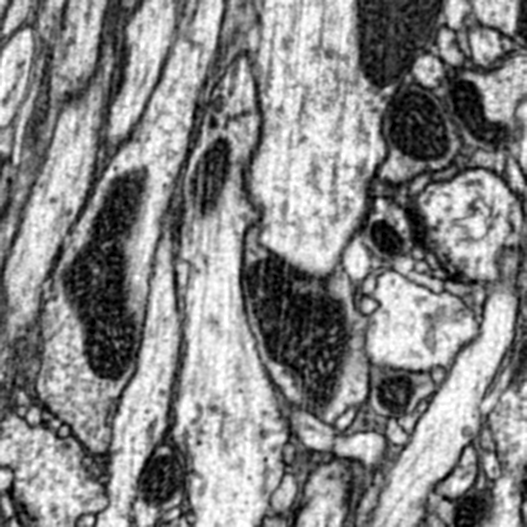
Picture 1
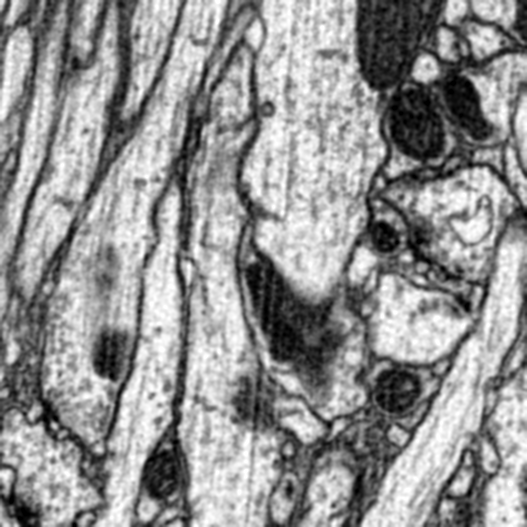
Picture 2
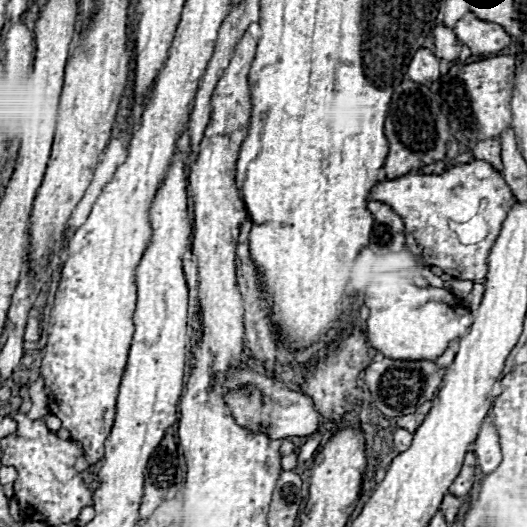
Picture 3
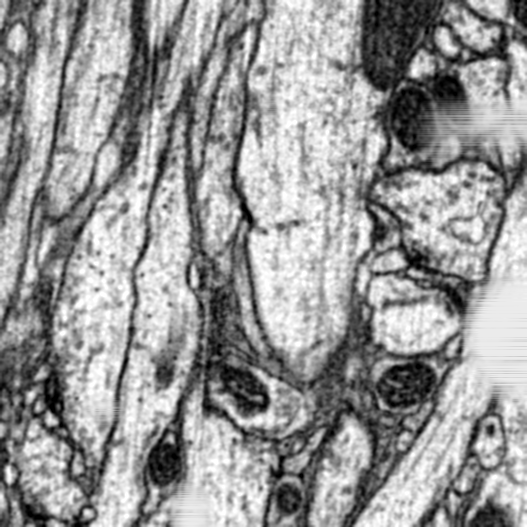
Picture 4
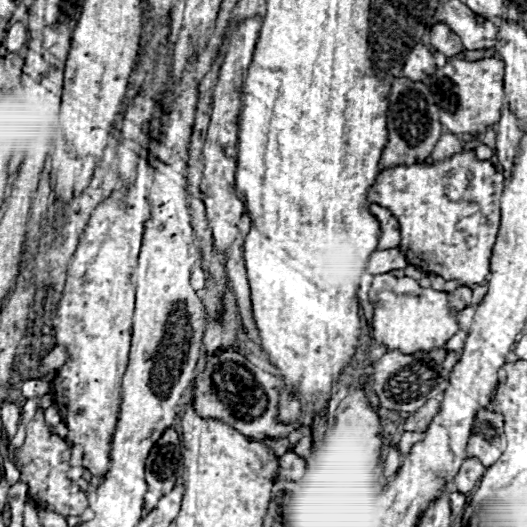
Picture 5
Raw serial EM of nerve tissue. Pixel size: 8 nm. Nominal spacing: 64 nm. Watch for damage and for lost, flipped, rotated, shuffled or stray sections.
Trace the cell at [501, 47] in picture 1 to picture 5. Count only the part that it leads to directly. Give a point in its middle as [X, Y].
[477, 33]

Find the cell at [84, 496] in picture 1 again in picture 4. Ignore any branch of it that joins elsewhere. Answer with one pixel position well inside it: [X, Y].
[48, 491]

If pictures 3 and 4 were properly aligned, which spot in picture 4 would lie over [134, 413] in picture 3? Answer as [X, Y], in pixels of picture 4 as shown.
[134, 413]

